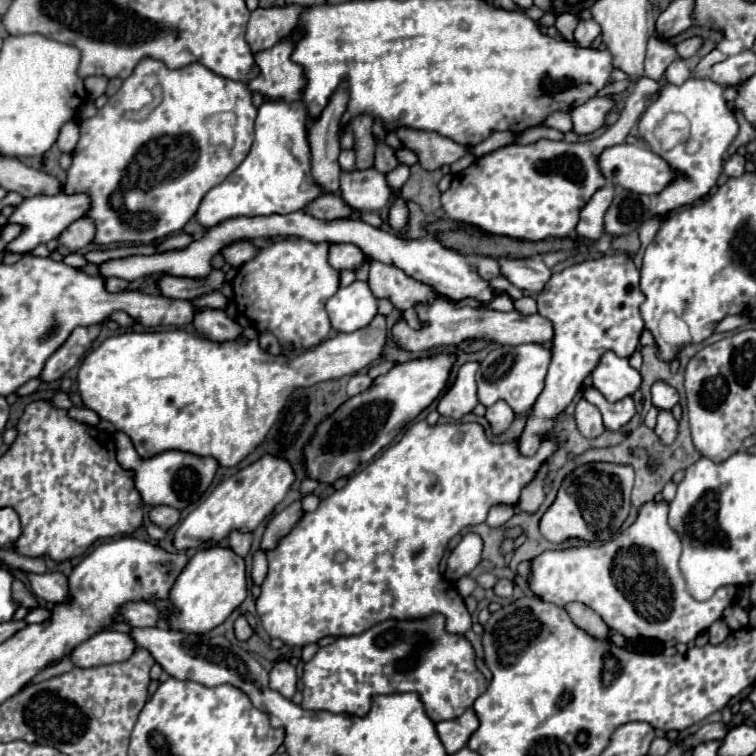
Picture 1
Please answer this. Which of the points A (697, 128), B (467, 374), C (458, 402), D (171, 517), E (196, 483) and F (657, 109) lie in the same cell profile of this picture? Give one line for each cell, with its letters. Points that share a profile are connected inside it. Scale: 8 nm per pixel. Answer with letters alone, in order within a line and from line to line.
A F
B C
D
E

